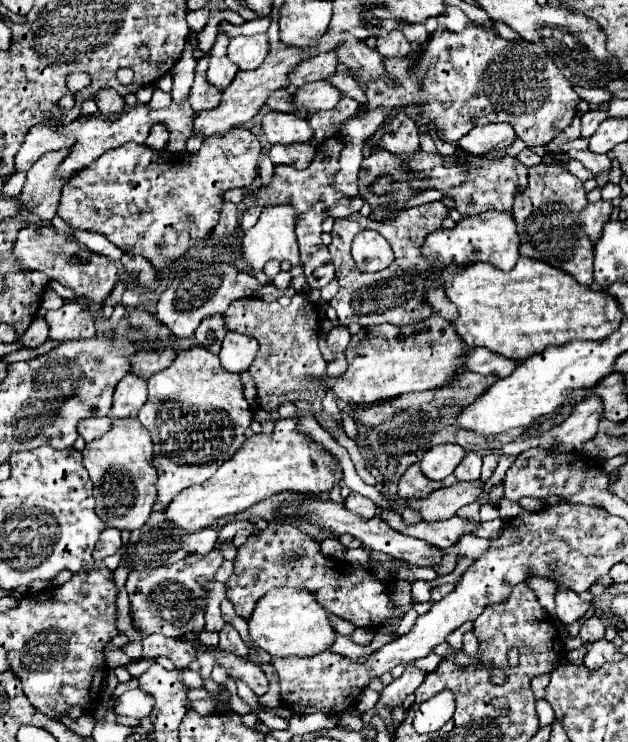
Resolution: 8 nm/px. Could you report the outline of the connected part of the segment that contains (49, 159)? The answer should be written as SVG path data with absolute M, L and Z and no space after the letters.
M69 150L47 152L27 172L27 180L19 194L19 202L25 212L33 214L41 222L51 220L59 206L59 194L65 180L57 180L53 172L57 170L57 164L61 164L61 160L67 156L67 152Z

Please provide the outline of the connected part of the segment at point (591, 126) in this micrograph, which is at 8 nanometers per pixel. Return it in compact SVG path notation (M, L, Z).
M589 110L581 116L581 138L591 138L595 134L595 130L599 128L599 124L607 118L607 112L595 112Z

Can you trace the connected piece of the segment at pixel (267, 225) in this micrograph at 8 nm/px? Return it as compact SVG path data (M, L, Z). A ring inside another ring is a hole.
M275 206L275 208L265 208L253 228L249 228L243 238L241 238L241 256L249 264L251 272L259 279L262 285L268 284L268 279L264 273L264 266L271 260L287 260L291 264L299 264L299 248L297 248L297 238L295 238L295 212L289 206Z

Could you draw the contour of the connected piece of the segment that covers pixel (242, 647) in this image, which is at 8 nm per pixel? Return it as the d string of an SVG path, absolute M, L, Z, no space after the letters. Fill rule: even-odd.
M225 624L221 630L219 630L219 646L223 650L229 650L241 658L247 658L249 654L249 646L241 640L239 632L231 626L231 624Z

